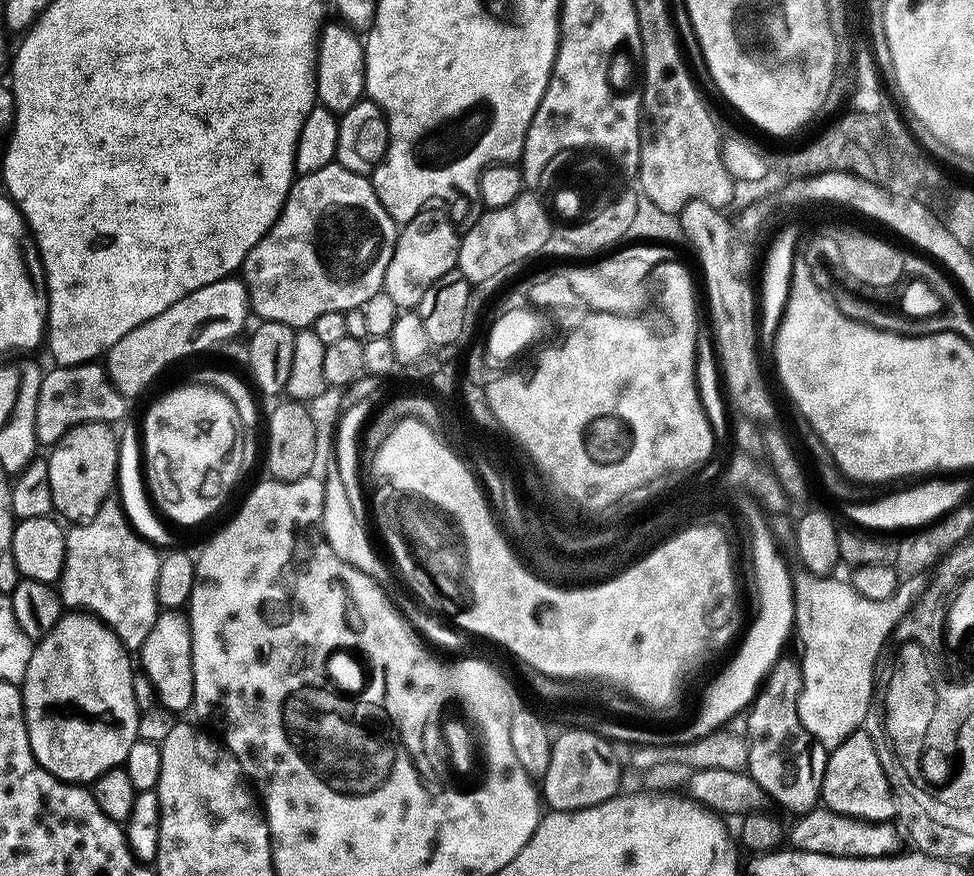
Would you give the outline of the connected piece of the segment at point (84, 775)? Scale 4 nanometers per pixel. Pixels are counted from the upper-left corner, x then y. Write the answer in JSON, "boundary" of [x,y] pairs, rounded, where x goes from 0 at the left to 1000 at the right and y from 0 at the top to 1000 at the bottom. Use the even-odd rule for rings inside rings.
{"boundary":[[[77,696],[67,697],[55,719],[36,732],[23,782],[31,856],[48,881],[67,895],[90,897],[113,878],[124,876],[142,842],[145,812],[138,801],[138,753],[131,749],[132,741],[104,708]]]}

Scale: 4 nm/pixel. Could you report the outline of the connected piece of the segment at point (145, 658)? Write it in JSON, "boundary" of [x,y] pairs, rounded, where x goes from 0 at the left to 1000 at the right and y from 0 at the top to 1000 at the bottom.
{"boundary":[[[168,696],[161,702],[158,715],[154,715],[154,724],[150,724],[150,733],[142,741],[142,758],[154,774],[165,809],[178,815],[192,814],[196,809],[199,792],[197,716],[188,697]]]}

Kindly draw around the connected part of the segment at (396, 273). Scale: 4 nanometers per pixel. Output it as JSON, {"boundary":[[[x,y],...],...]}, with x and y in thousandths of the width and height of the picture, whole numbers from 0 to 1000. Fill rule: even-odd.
{"boundary":[[[431,242],[421,253],[408,264],[405,290],[400,290],[400,304],[396,304],[393,333],[400,336],[413,354],[426,353],[433,345],[433,336],[454,317],[454,313],[469,305],[468,296],[472,289],[473,266],[465,256],[461,243]]]}

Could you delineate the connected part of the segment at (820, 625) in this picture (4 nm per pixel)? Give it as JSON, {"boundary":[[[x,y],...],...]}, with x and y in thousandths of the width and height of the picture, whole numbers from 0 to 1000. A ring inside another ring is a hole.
{"boundary":[[[855,655],[823,662],[823,678],[828,679],[831,691],[817,705],[821,735],[825,739],[825,745],[819,749],[822,763],[822,792],[818,797],[818,815],[823,829],[849,856],[860,853],[870,840],[880,836],[892,821],[897,787],[901,781],[899,757],[902,756],[912,731],[914,735],[917,729],[920,716],[946,683],[951,670],[948,656],[929,658],[917,680],[898,685],[885,683],[885,678],[881,678],[881,674],[877,674],[870,661],[861,662],[860,659],[861,656]]]}

